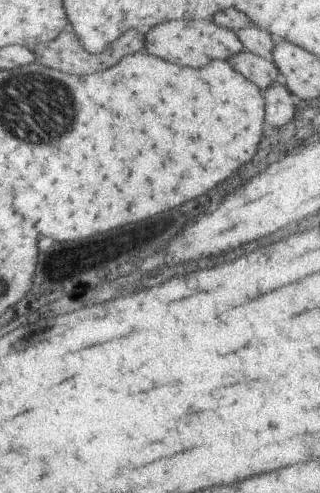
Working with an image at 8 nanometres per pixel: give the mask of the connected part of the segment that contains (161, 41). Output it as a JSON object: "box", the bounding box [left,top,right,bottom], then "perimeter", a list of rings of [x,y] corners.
{"box":[146,20,242,68],"perimeter":[[[174,20],[158,24],[146,34],[146,50],[178,66],[200,68],[210,60],[226,60],[230,56],[236,56],[238,52],[242,52],[242,42],[232,30],[222,28],[210,20]]]}

